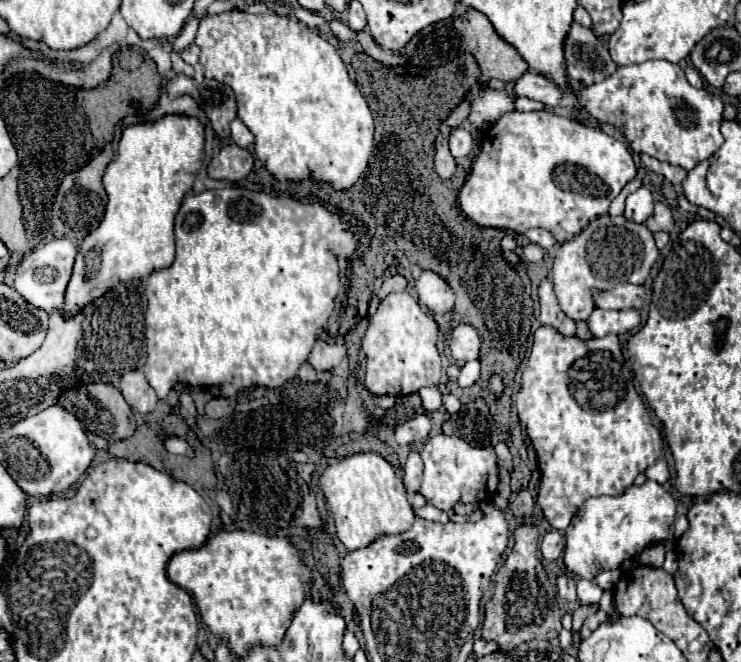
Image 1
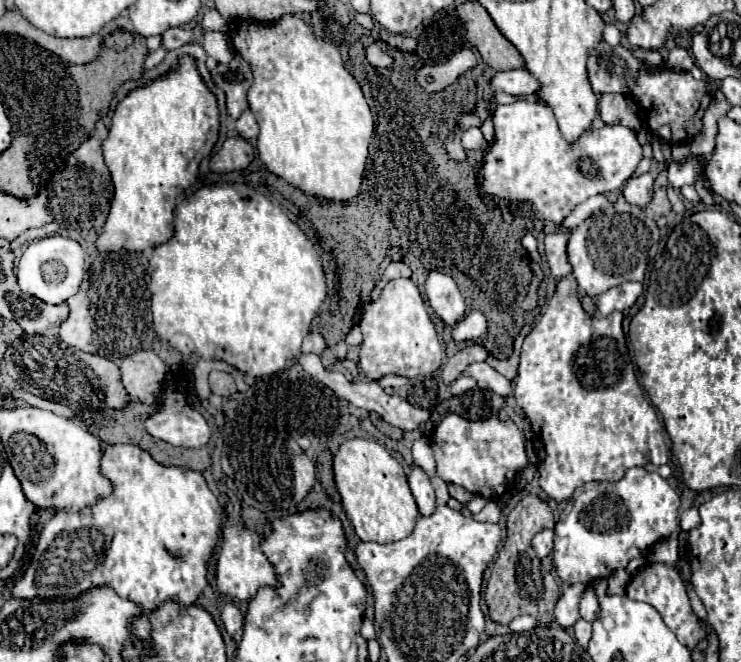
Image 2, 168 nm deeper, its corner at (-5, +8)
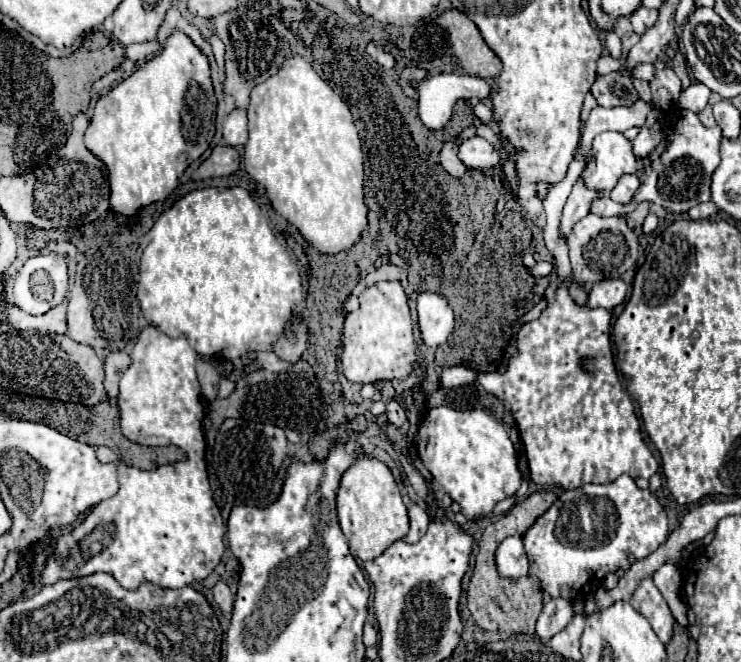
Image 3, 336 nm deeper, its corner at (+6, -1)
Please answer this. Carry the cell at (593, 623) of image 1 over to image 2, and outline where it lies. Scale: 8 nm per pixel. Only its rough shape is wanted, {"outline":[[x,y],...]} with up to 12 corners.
{"outline":[[586,620],[574,624],[574,636],[580,646],[588,646],[592,624]]}

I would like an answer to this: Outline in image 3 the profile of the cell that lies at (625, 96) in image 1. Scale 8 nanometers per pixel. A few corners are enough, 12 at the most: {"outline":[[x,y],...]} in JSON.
{"outline":[[439,73],[423,79],[419,119],[429,129],[449,121],[457,99],[483,101],[481,77]]}

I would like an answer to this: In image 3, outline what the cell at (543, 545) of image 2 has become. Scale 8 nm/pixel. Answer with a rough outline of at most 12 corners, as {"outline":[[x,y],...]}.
{"outline":[[507,537],[495,555],[503,577],[523,577],[529,559],[521,537]]}

